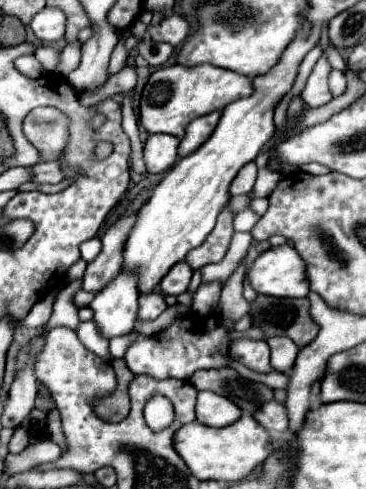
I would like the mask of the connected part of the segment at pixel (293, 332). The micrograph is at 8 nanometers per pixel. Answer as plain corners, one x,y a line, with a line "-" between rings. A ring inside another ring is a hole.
257,295
249,309
253,325
267,337
285,335
297,347
309,345
319,327
309,317
309,299
279,299
271,295

